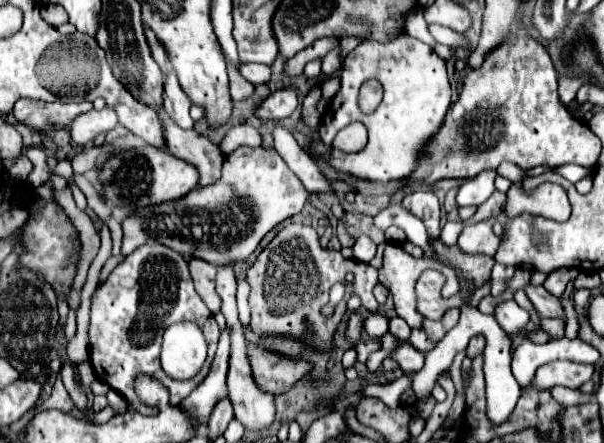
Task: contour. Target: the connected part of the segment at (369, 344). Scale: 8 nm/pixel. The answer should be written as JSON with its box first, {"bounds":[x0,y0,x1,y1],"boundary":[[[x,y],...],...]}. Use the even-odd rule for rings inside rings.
{"bounds":[355,340,380,364],"boundary":[[[377,340],[361,341],[355,346],[355,349],[357,351],[357,361],[365,364],[370,353],[380,349],[380,344]]]}

